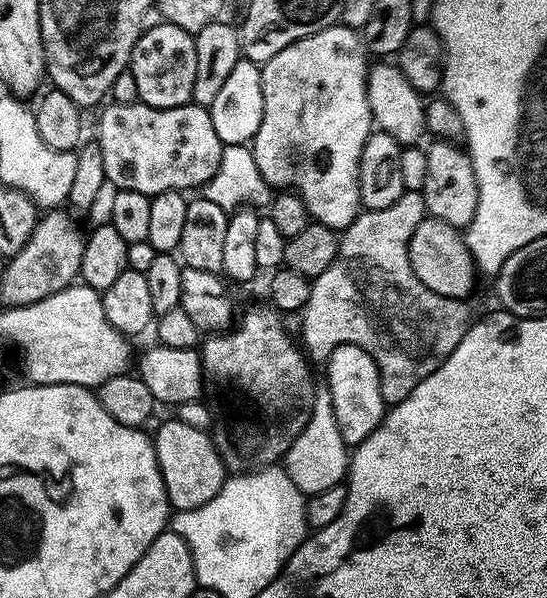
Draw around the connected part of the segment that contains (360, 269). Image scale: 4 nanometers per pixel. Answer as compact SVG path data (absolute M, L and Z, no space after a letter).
M406 191L391 207L358 213L340 234L337 258L331 267L312 278L311 299L300 312L299 337L304 352L314 362L325 363L335 347L363 347L381 370L381 390L389 407L407 399L420 381L449 358L471 324L462 298L439 295L431 287L423 287L411 267L411 235L426 215L421 191Z

